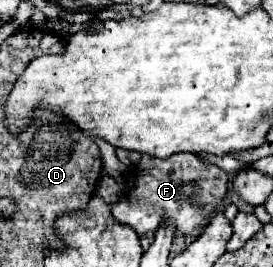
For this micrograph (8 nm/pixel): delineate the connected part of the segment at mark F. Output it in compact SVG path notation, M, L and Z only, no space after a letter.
M178 153L166 161L142 155L138 163L138 185L120 203L112 205L112 215L140 235L156 231L160 223L170 217L176 221L178 231L188 235L220 209L226 193L228 175L216 165L196 159L194 153Z

